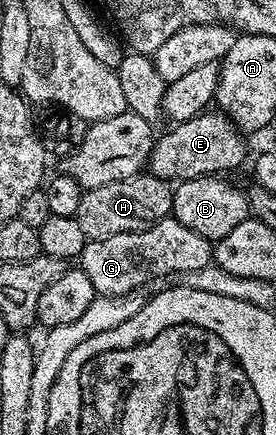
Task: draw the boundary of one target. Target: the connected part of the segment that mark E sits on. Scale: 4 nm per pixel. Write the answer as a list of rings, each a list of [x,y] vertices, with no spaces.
[[[204,112],[193,120],[176,122],[168,134],[154,139],[149,159],[149,172],[153,177],[168,184],[178,184],[194,178],[223,176],[226,170],[235,170],[246,160],[244,135],[222,113],[211,113]]]

